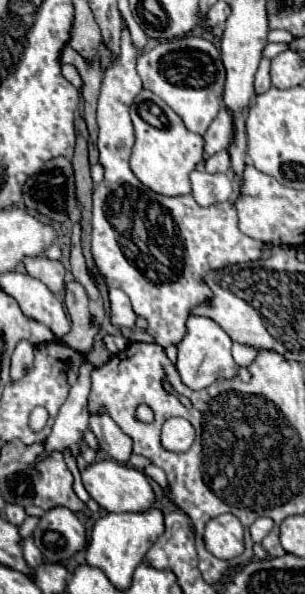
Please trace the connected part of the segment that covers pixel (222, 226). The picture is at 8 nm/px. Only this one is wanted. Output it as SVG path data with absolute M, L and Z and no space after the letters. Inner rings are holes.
M124 29L120 57L114 63L110 63L110 67L106 69L102 81L102 93L98 99L98 151L100 151L100 163L104 165L104 179L94 189L92 255L100 273L106 277L108 287L118 287L130 297L136 315L148 321L146 331L154 337L154 343L166 349L170 345L176 345L184 337L188 311L200 305L202 301L210 299L212 293L208 285L202 283L204 273L210 269L220 269L226 265L260 259L262 243L250 239L238 229L238 215L232 203L224 201L224 203L214 203L210 207L198 207L192 195L178 195L178 197L158 195L152 189L144 187L134 177L128 161L130 161L132 147L136 143L136 133L128 115L128 107L132 105L132 99L140 93L140 89L142 83L136 73L136 49L132 45L128 29Z

